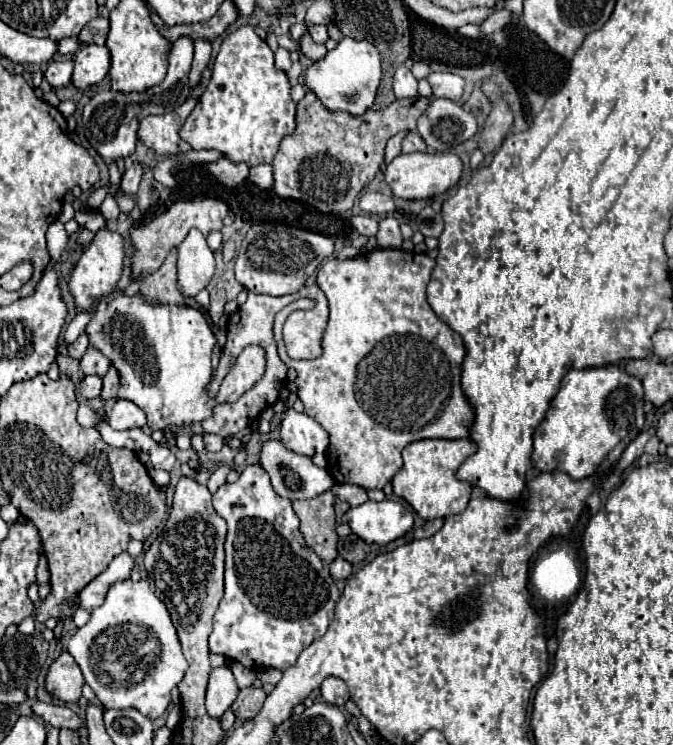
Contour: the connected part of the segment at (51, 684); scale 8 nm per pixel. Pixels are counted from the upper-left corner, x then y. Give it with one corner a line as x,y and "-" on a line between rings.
66,651
50,665
46,673
46,691
62,703
76,703
82,697
82,683
82,671
74,657

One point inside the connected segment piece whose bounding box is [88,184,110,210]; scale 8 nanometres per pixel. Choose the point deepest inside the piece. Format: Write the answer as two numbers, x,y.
97,195

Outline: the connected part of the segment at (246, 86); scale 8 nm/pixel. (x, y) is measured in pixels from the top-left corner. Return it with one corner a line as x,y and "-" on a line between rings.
250,25
238,27
234,33
226,35
220,51
214,59
212,67
212,79
204,91
204,95
198,99
198,105
190,113
190,117
184,121
184,127
180,129
180,137
190,143
192,149
214,149
222,153
232,163
246,163
248,167
260,165
260,163
272,163
276,157
276,149
280,147
280,141
288,137
288,133
296,131
296,103
290,95
292,87
288,83
288,77
284,71
276,69
274,65
274,53
268,47
264,39
260,39

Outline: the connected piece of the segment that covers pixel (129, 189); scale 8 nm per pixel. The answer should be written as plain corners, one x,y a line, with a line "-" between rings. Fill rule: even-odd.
134,163
132,167
128,167
122,175
122,181
120,181
120,195
134,195
138,191
140,177
142,177
140,163

